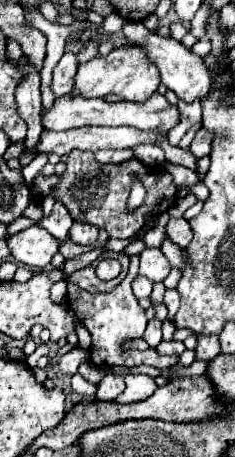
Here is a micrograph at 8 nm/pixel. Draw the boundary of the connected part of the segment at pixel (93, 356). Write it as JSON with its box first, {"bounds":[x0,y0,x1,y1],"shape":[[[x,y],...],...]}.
{"bounds":[68,255,178,369],"shape":[[[132,255],[128,268],[126,279],[118,285],[118,289],[110,291],[110,293],[86,293],[74,285],[68,283],[68,305],[72,305],[72,311],[76,313],[78,321],[90,331],[92,335],[92,345],[90,345],[89,355],[90,361],[98,367],[112,367],[112,365],[126,365],[132,367],[134,363],[144,363],[156,367],[156,369],[170,369],[172,365],[178,363],[178,357],[162,357],[156,349],[147,349],[145,351],[122,351],[122,343],[128,339],[142,337],[146,329],[148,319],[144,315],[144,309],[138,305],[138,299],[132,293],[132,281],[138,275],[138,257],[140,255]]]}

